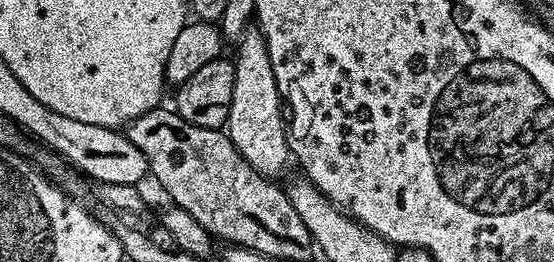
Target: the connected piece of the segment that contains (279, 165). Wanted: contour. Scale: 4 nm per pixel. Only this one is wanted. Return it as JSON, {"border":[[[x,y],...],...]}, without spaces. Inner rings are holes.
{"border":[[[257,26],[247,28],[241,40],[237,41],[238,50],[232,55],[234,65],[234,81],[232,82],[232,106],[228,110],[228,118],[224,125],[224,131],[230,137],[230,141],[240,150],[240,154],[262,176],[278,178],[278,175],[286,168],[286,163],[291,163],[290,147],[286,141],[286,125],[284,119],[284,101],[278,93],[276,86],[276,74],[272,74],[272,58],[268,58],[268,46],[266,39]]]}

